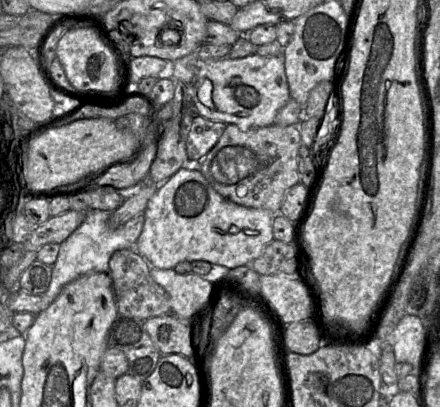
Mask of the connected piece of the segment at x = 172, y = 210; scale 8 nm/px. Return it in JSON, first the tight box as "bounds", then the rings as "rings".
{"bounds":[135,164,274,269],"rings":[[[186,164],[175,175],[158,186],[144,211],[145,222],[135,249],[152,268],[174,269],[180,262],[204,260],[213,266],[233,269],[251,264],[274,240],[273,217],[265,209],[245,207],[221,196],[193,164]]]}

